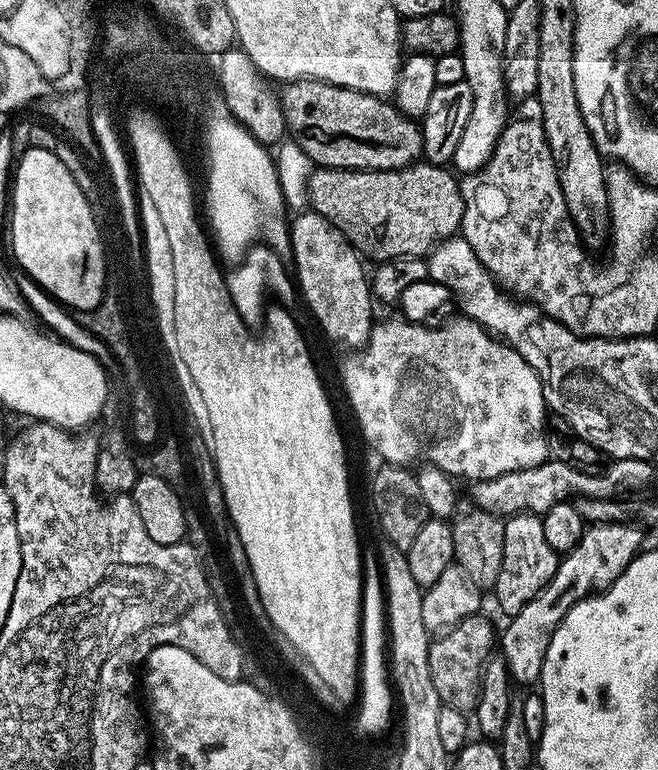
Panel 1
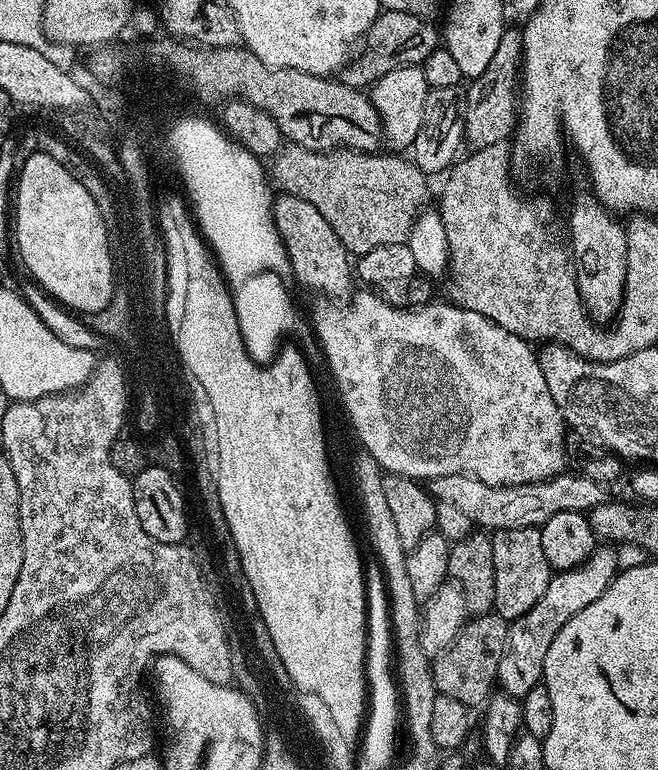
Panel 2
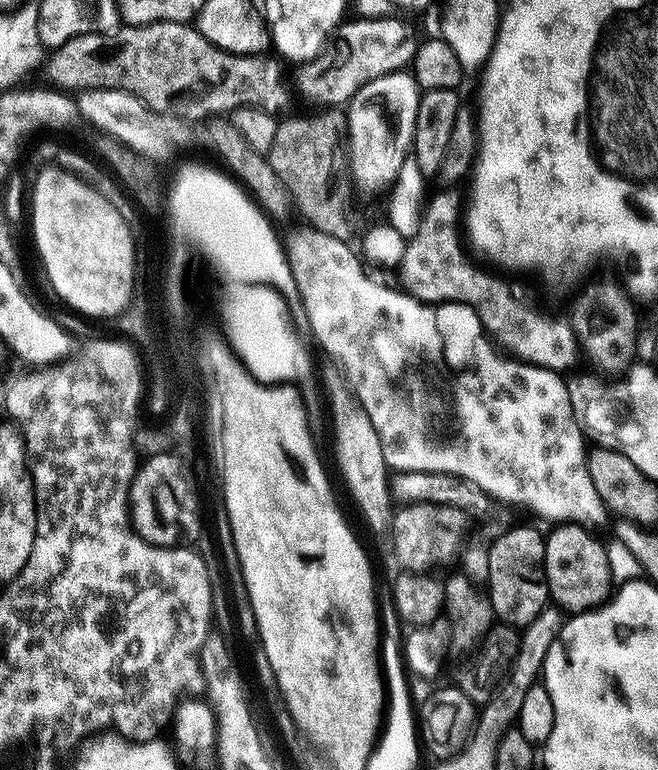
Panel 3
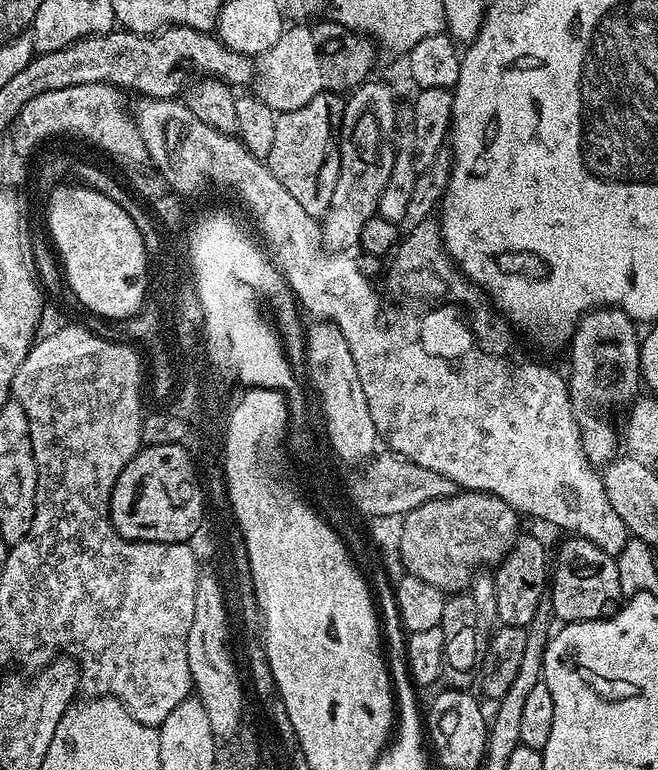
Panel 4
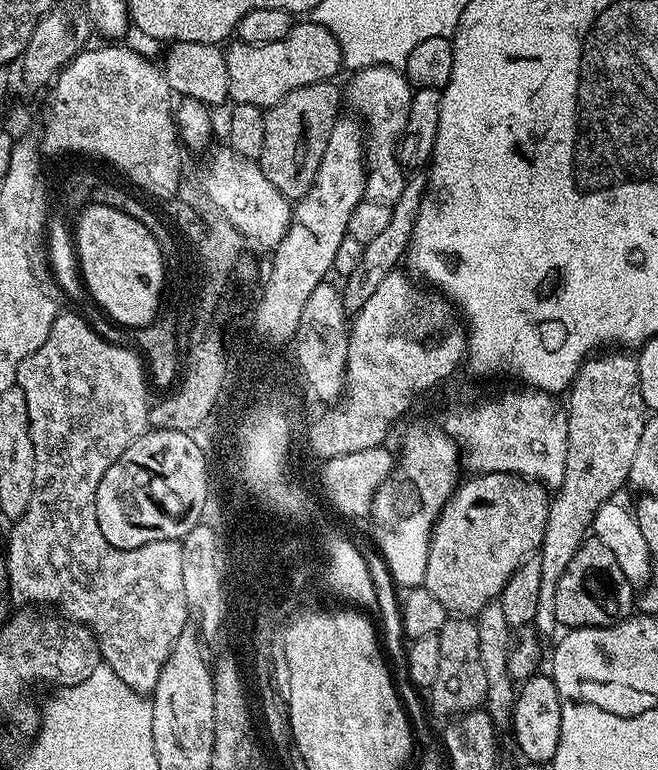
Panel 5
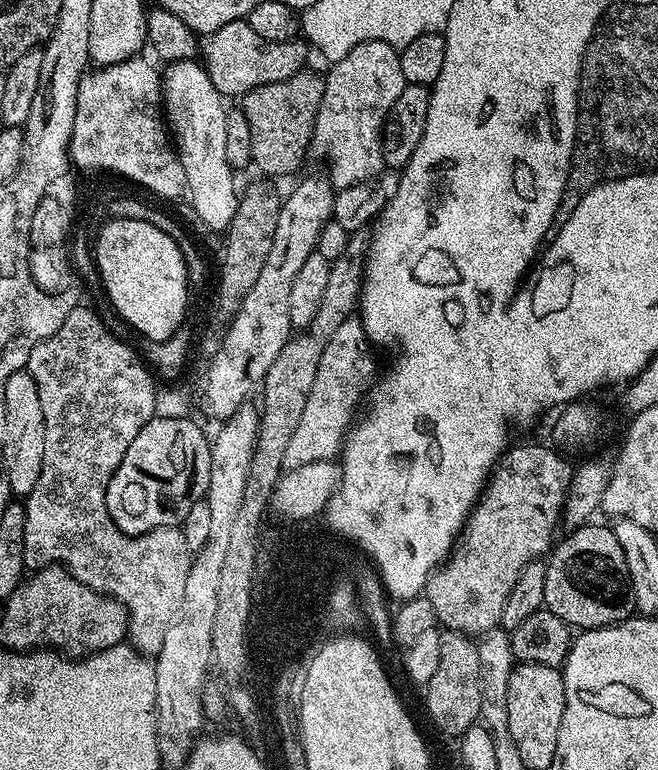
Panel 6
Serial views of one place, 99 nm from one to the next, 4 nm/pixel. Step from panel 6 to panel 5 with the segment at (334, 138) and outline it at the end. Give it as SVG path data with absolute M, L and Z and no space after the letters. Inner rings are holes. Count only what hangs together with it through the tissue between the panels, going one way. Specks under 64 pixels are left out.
M375 64L369 68L361 68L351 73L352 81L346 88L346 100L352 103L352 108L357 117L366 125L366 171L368 180L364 183L366 196L369 201L391 206L401 197L406 179L405 169L396 161L396 145L400 136L406 130L406 118L410 114L410 102L414 91L408 83L407 76L399 68L387 68L384 64Z

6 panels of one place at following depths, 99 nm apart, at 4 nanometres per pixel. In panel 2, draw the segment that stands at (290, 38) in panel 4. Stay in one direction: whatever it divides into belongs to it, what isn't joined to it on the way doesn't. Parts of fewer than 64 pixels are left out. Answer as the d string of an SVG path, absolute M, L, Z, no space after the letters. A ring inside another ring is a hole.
M381 11L380 17L372 23L368 31L366 37L368 49L365 50L364 57L361 60L353 59L343 69L344 83L352 85L353 88L363 89L382 78L384 74L389 74L390 70L423 65L424 60L430 58L430 54L434 54L434 50L441 47L442 44L441 33L438 31L437 25L435 28L432 23L431 19L414 14Z

